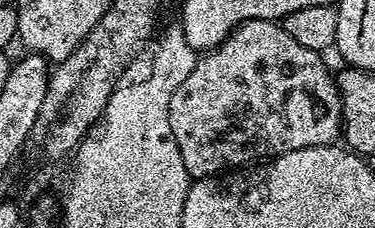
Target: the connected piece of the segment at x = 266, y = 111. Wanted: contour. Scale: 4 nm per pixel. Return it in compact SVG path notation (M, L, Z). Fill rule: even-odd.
M244 21L222 43L215 46L214 49L204 52L198 58L196 66L193 67L189 77L180 83L180 86L173 92L171 102L167 108L169 111L169 127L173 131L173 139L179 148L179 157L187 168L188 177L192 179L214 177L224 171L235 171L240 167L262 162L264 159L281 157L289 151L301 151L309 147L338 142L343 127L343 104L339 98L339 86L336 78L333 73L331 77L326 63L322 61L323 59L320 54L315 53L312 49L301 47L301 43L297 43L297 39L293 39L293 35L289 35L283 30L282 24L274 21Z

